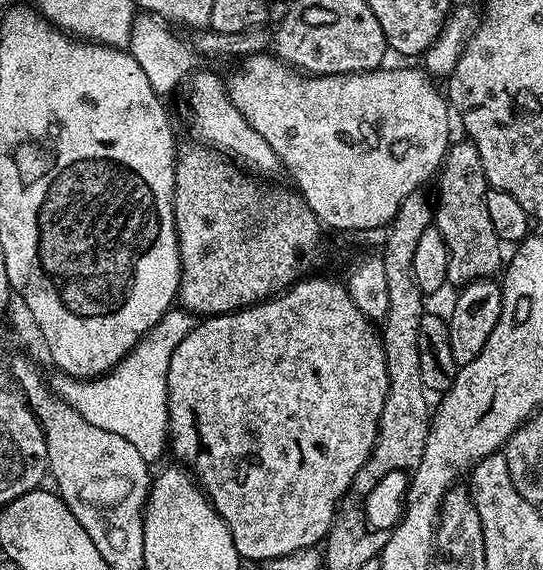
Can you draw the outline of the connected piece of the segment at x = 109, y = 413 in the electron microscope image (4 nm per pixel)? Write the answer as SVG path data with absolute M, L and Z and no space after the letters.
M172 307L163 315L160 323L156 323L152 329L146 332L145 337L139 341L138 348L132 350L115 369L93 379L58 375L56 379L53 378L52 388L73 409L80 411L80 415L84 419L88 419L88 423L92 423L92 427L112 431L112 435L121 435L123 439L128 439L128 443L132 443L132 447L136 447L136 451L140 451L140 455L144 455L147 463L155 463L154 461L161 459L162 452L167 452L170 436L168 363L172 363L172 351L176 351L176 347L180 347L180 339L184 339L184 335L188 335L188 331L192 331L195 324L195 314L181 307Z

